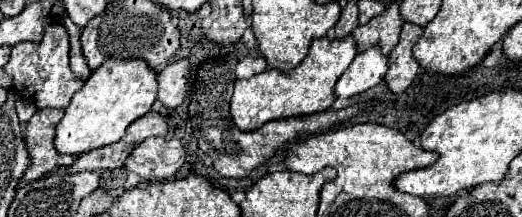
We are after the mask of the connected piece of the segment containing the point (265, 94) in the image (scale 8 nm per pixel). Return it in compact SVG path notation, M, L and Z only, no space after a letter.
M320 37L312 41L308 57L292 71L282 73L278 69L266 69L252 79L236 81L230 99L230 117L234 125L240 131L256 131L268 121L326 111L334 103L334 83L346 71L348 63L356 57L356 53L356 43L352 37L332 41Z

